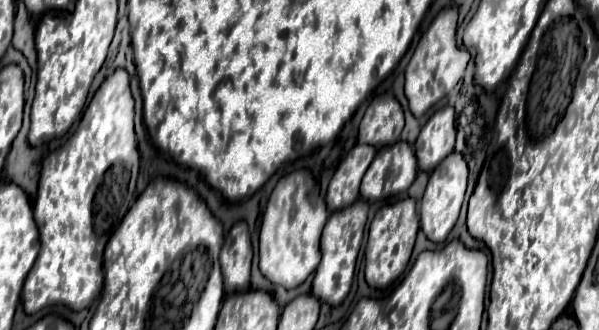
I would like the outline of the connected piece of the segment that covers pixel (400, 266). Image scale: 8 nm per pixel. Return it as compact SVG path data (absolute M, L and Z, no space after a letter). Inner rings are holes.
M411 197L385 205L375 213L369 227L367 247L365 247L365 281L371 287L385 289L401 277L401 273L405 271L409 263L417 229L419 229L419 219L417 219L417 209L415 209L415 199Z

